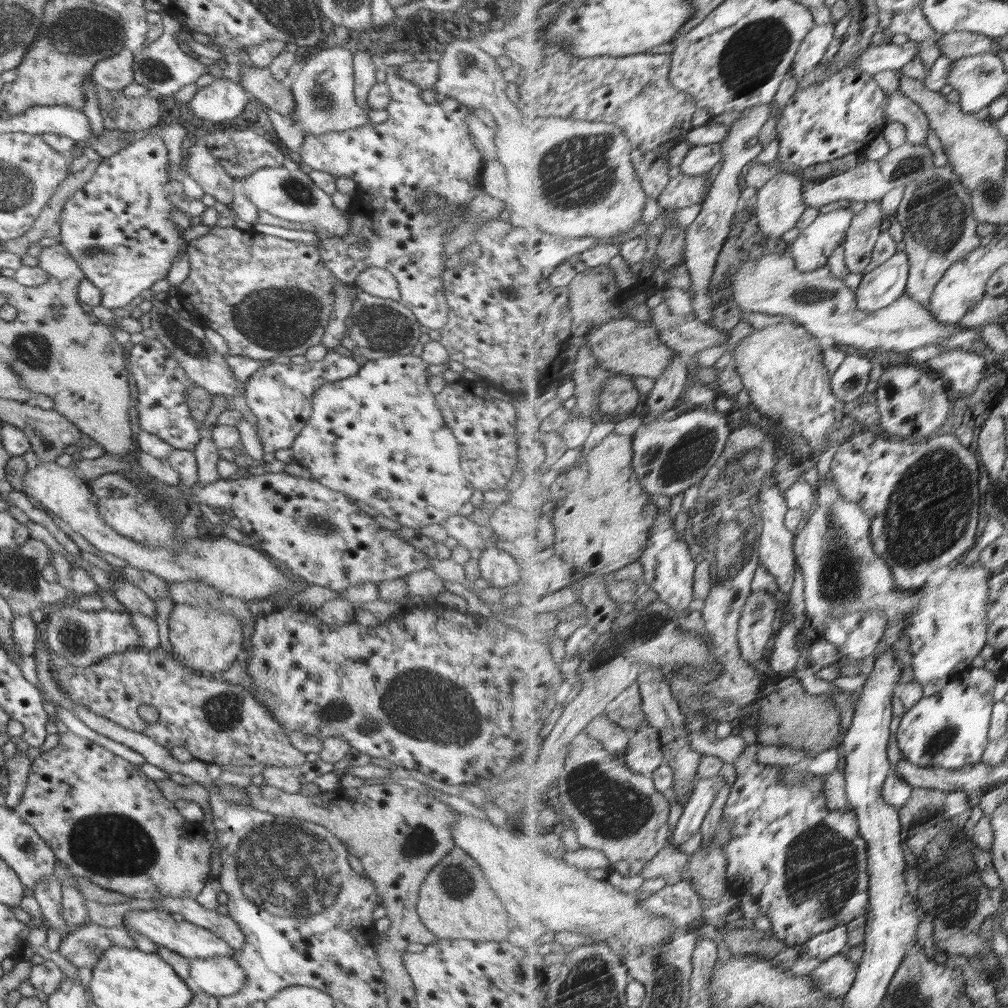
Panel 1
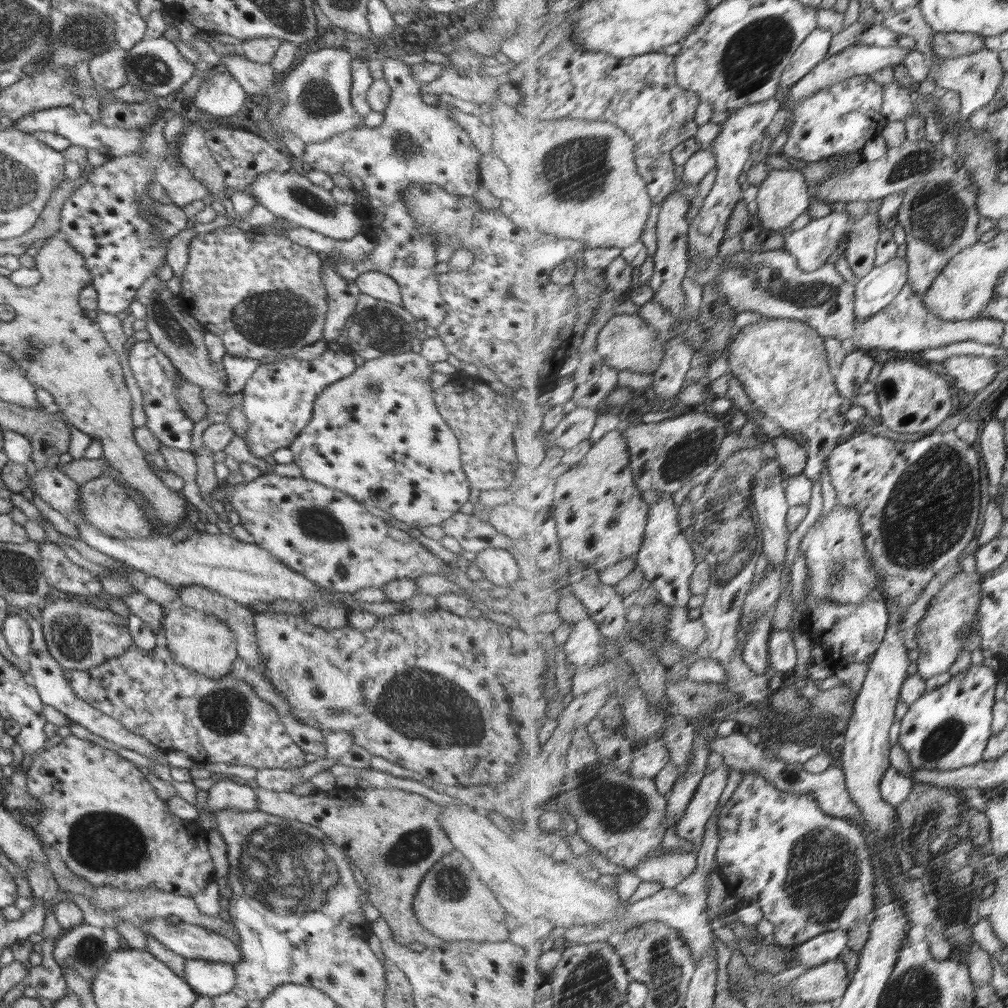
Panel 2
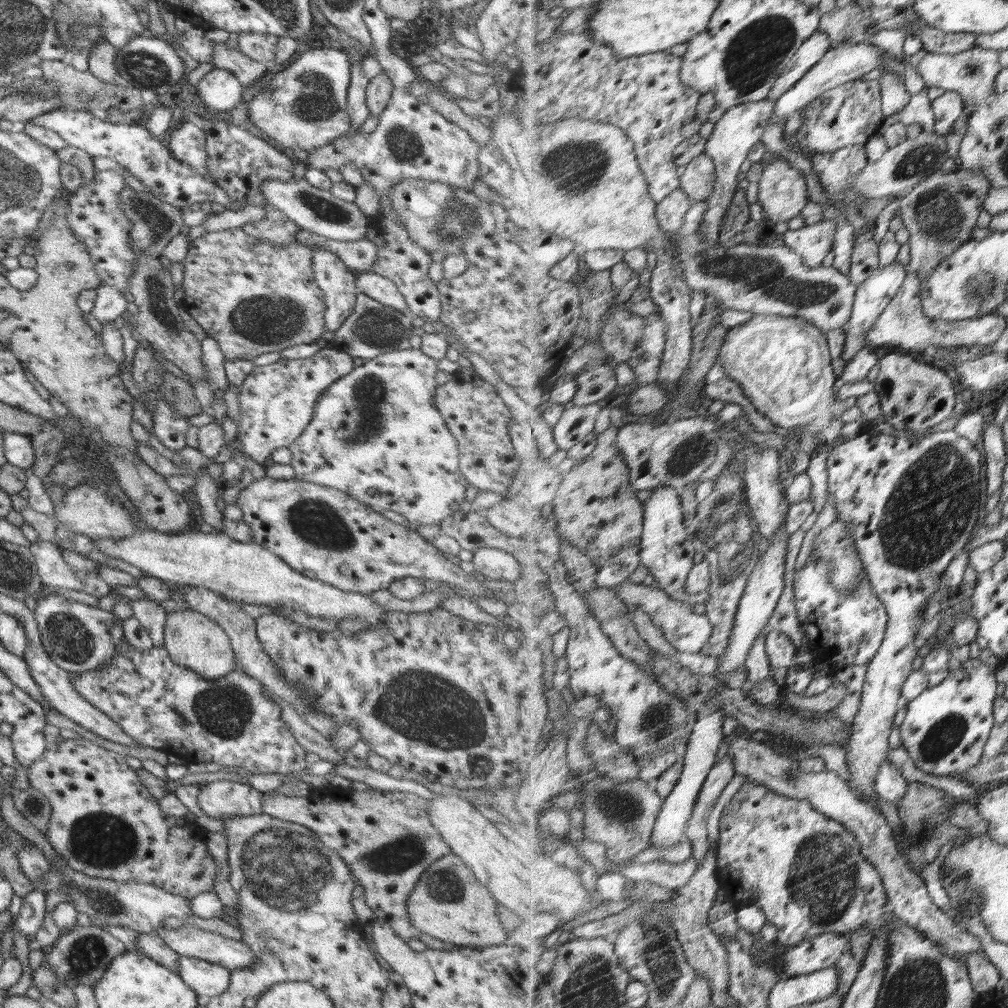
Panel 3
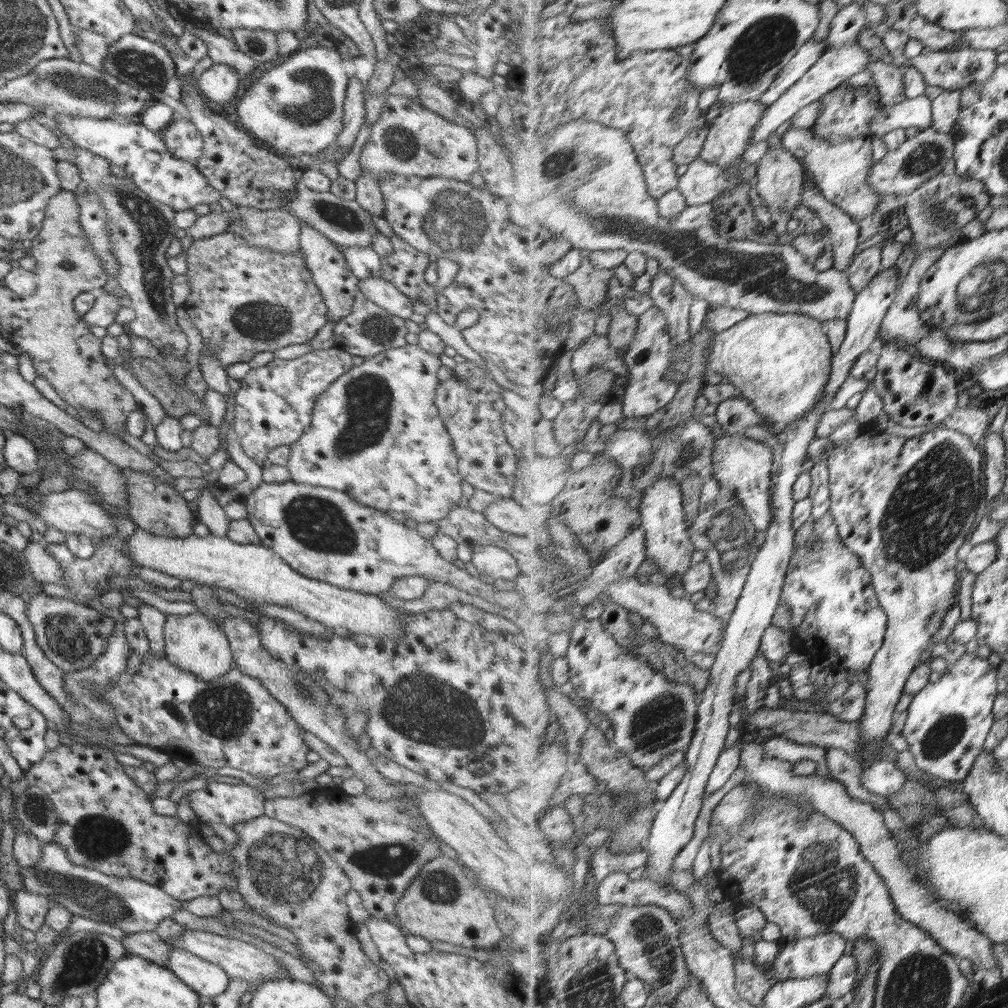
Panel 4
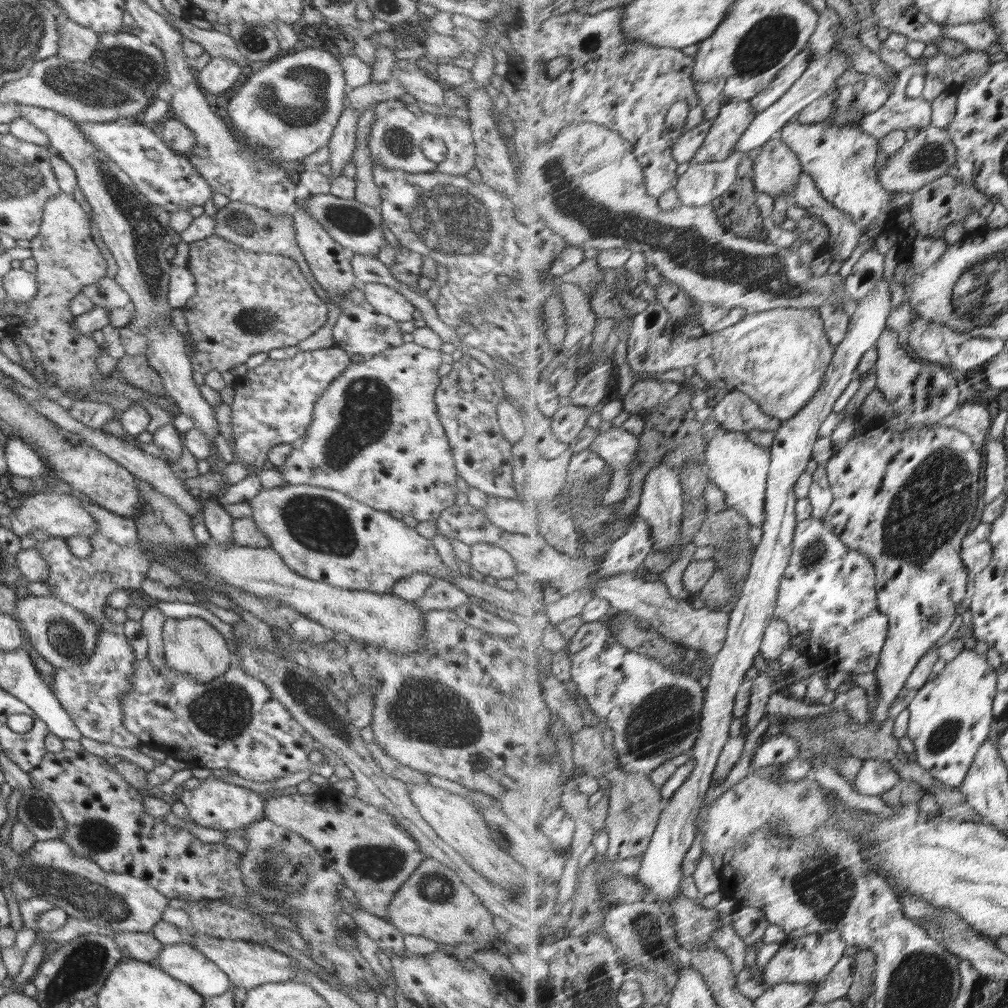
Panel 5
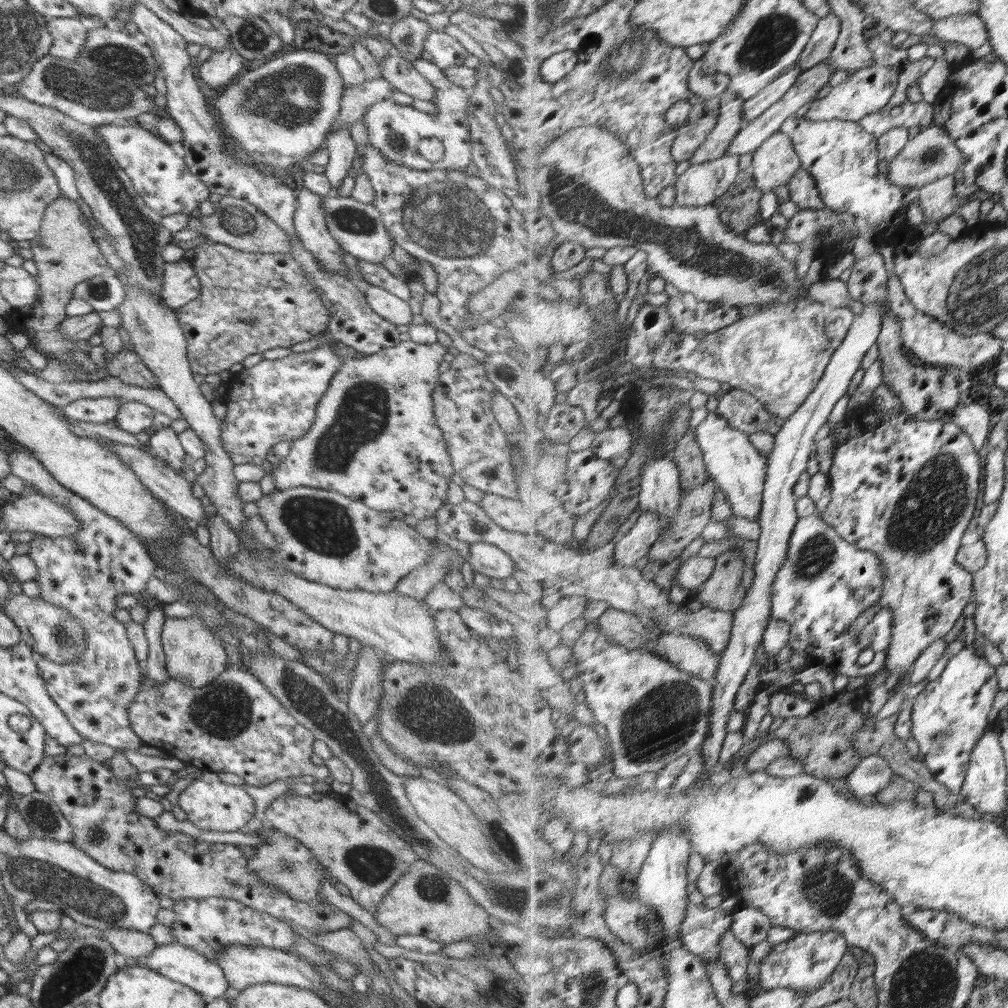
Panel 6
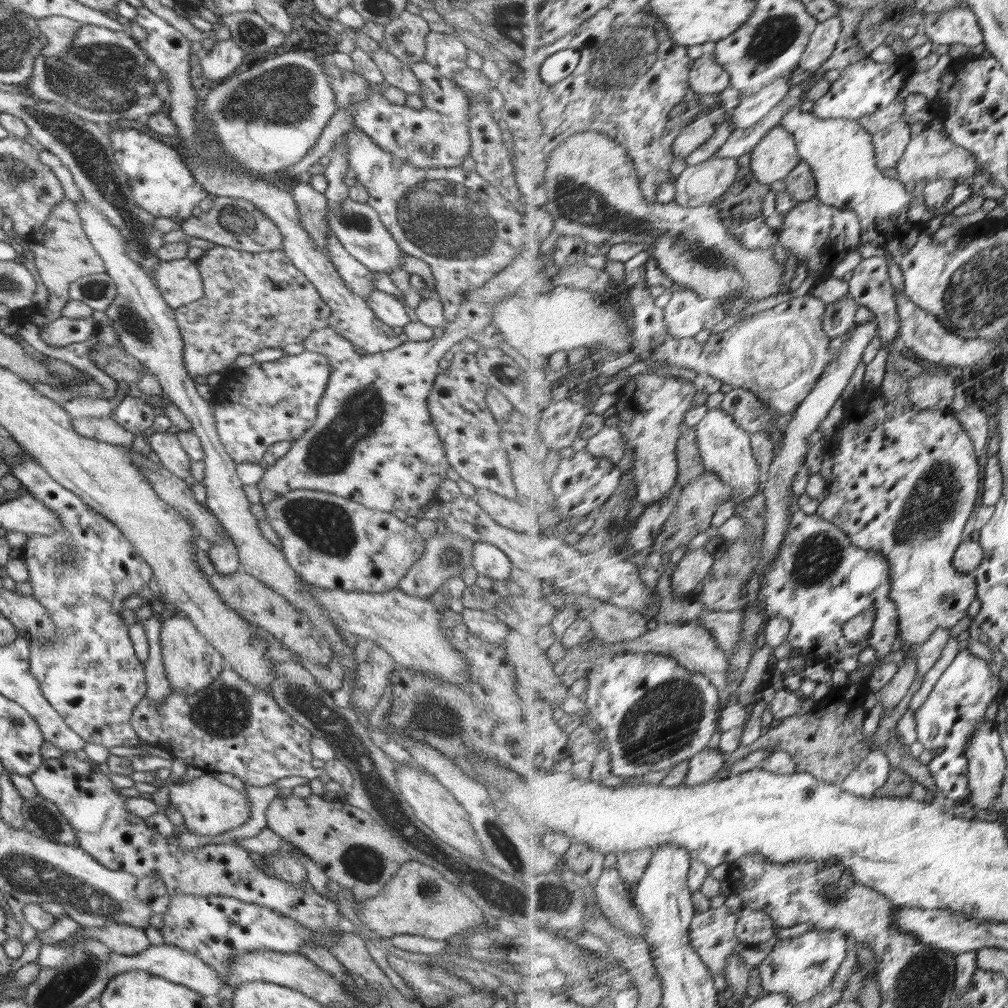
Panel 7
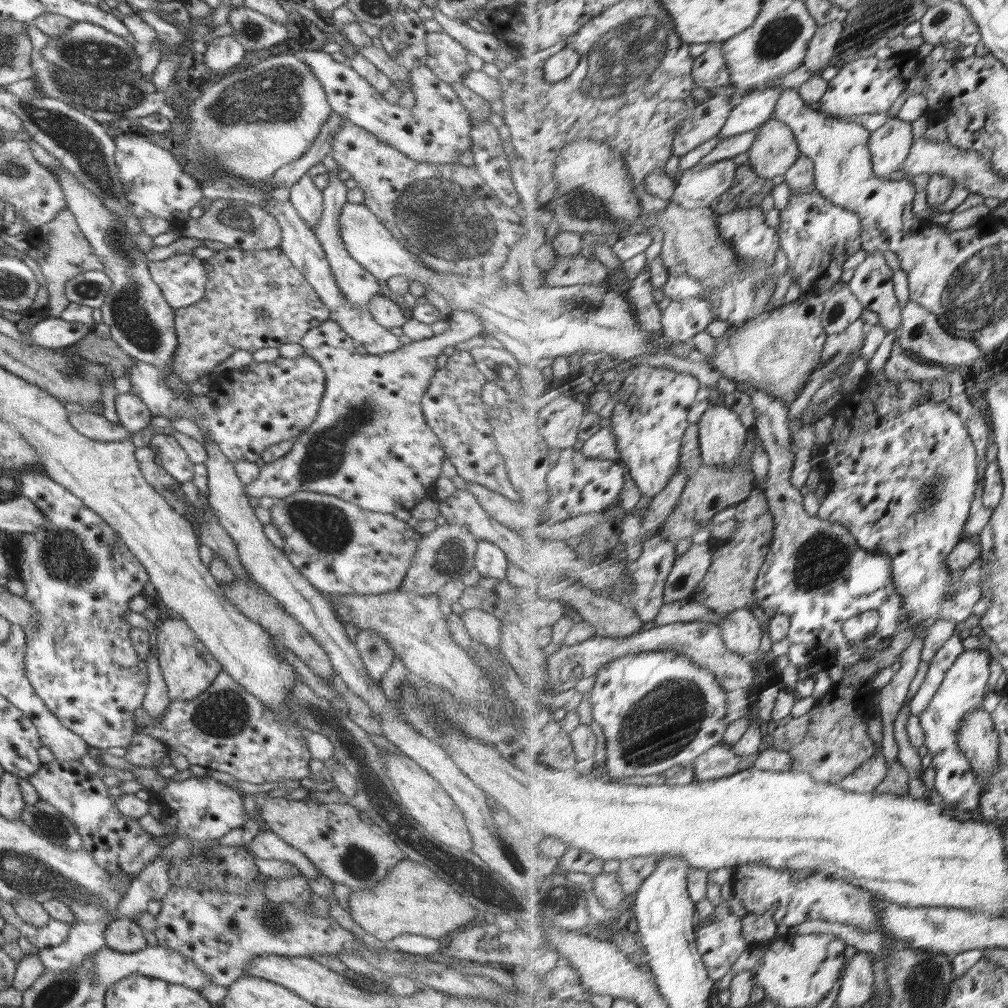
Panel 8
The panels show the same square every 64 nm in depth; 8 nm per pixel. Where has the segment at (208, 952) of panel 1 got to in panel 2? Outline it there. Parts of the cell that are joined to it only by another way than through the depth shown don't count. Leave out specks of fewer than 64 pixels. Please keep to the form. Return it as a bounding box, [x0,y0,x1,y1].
[143,918,242,966]

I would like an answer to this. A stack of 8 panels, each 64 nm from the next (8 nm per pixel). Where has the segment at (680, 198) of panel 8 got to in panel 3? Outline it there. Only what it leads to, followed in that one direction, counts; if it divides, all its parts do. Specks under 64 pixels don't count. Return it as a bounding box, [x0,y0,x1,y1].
[681,154,716,204]

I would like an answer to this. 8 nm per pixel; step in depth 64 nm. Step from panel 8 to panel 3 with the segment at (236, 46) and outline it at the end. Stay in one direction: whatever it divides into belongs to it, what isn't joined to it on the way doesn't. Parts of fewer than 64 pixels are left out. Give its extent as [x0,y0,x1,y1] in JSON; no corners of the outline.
[197,67,243,111]

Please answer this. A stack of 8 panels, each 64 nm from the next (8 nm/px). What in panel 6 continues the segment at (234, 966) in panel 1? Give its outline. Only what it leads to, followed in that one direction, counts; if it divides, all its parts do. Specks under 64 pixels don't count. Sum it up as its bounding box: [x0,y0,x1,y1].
[120,942,230,999]

